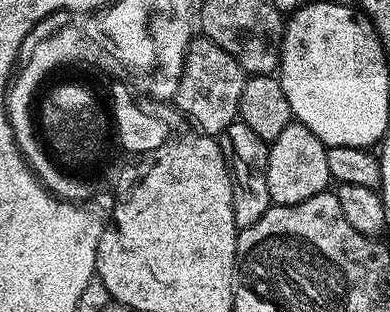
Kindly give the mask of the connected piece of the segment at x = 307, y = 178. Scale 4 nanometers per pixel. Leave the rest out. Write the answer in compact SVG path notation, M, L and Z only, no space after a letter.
M292 120L280 136L268 146L270 155L266 165L266 179L270 201L275 206L291 206L308 200L308 196L327 193L332 179L328 172L328 147L302 122Z

